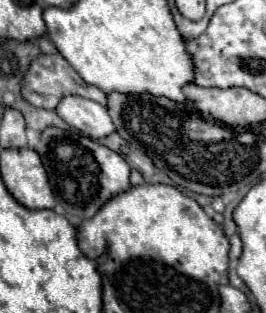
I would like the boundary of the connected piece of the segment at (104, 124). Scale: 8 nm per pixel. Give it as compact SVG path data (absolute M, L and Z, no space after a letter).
M68 94L68 96L62 96L62 100L56 106L56 112L70 126L78 128L82 134L86 134L94 140L116 132L112 120L108 116L108 110L94 100Z

